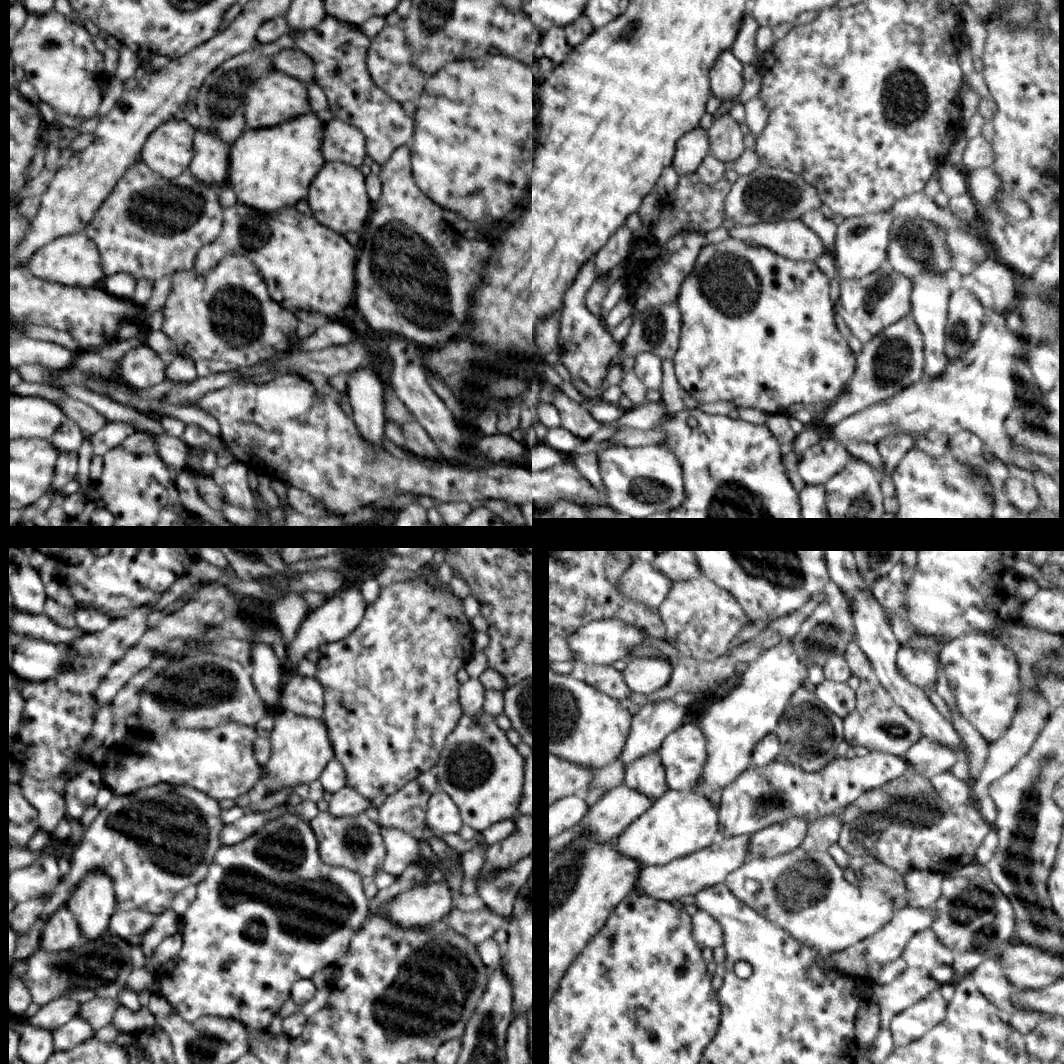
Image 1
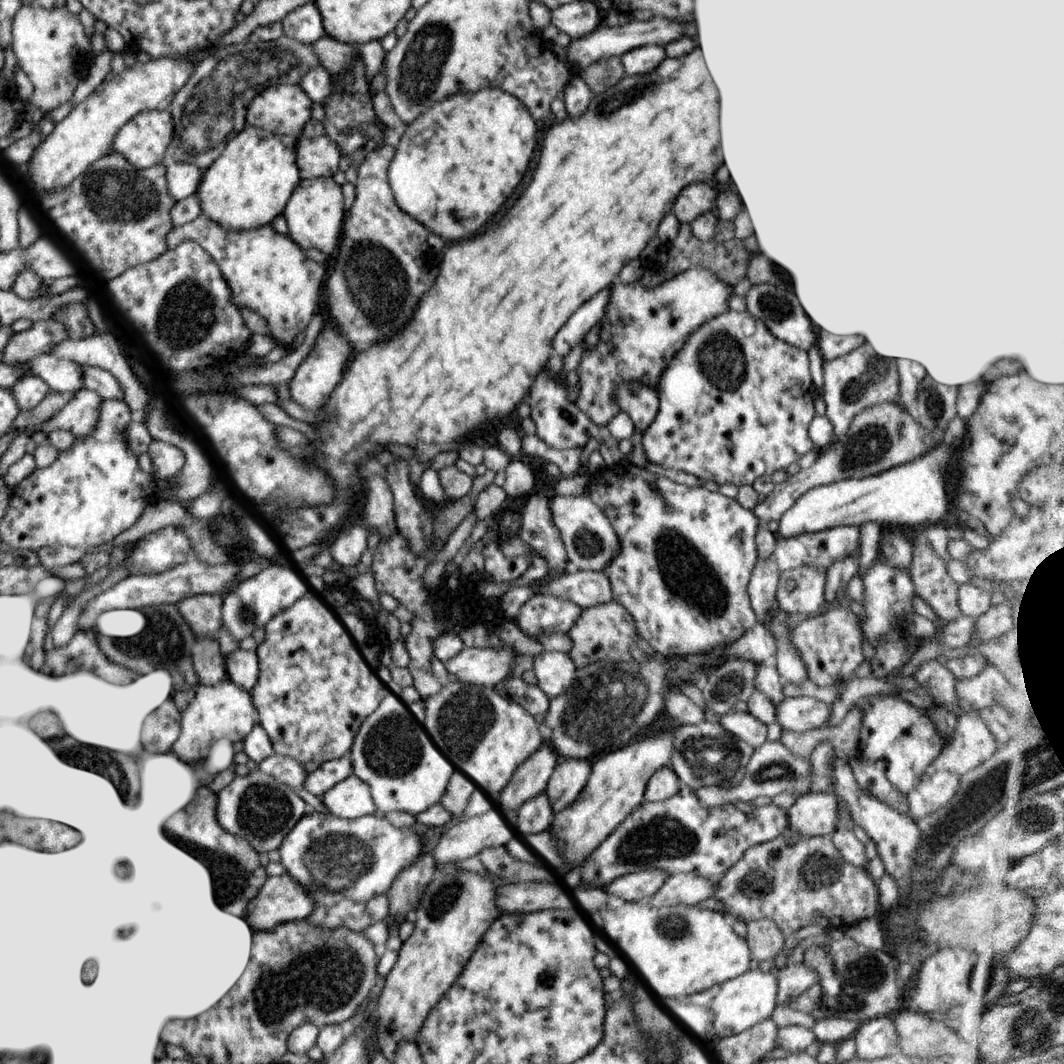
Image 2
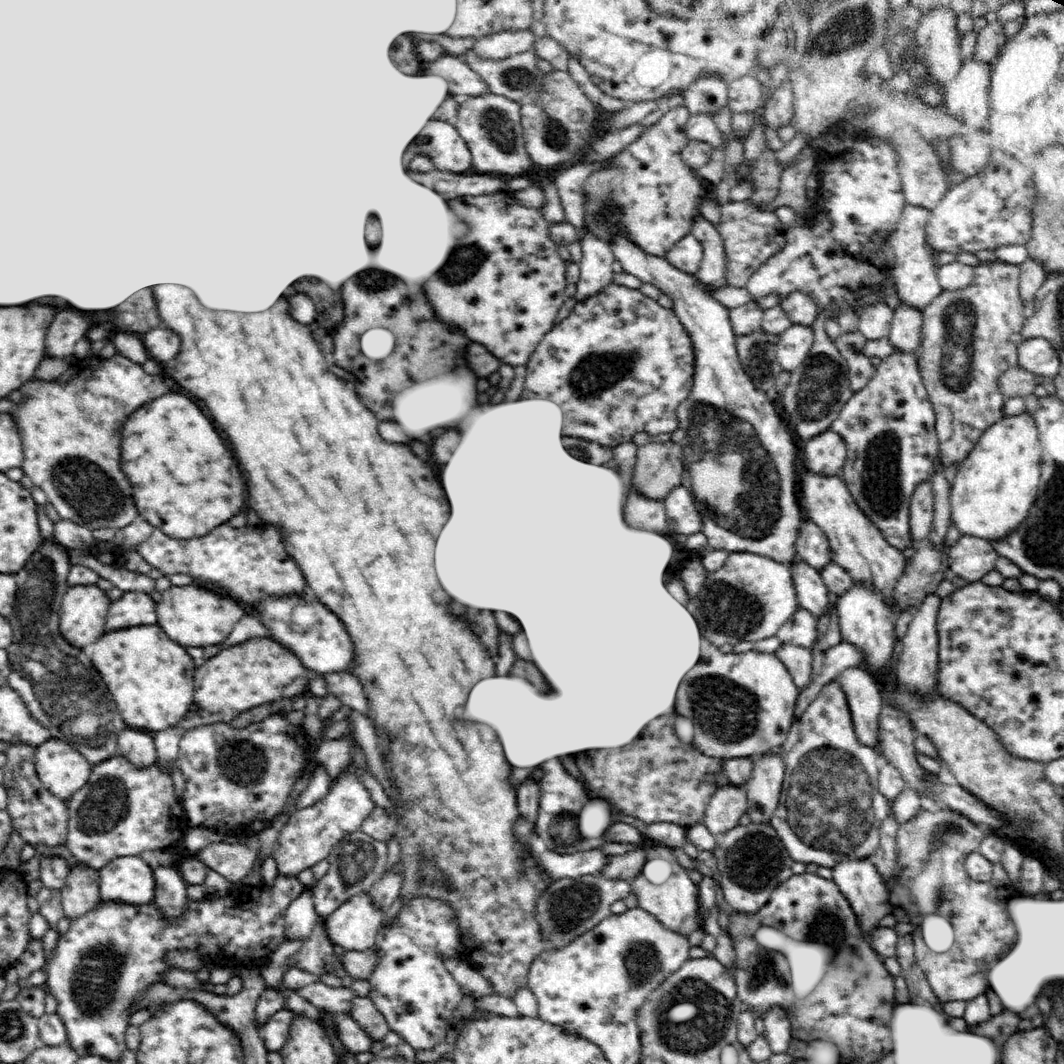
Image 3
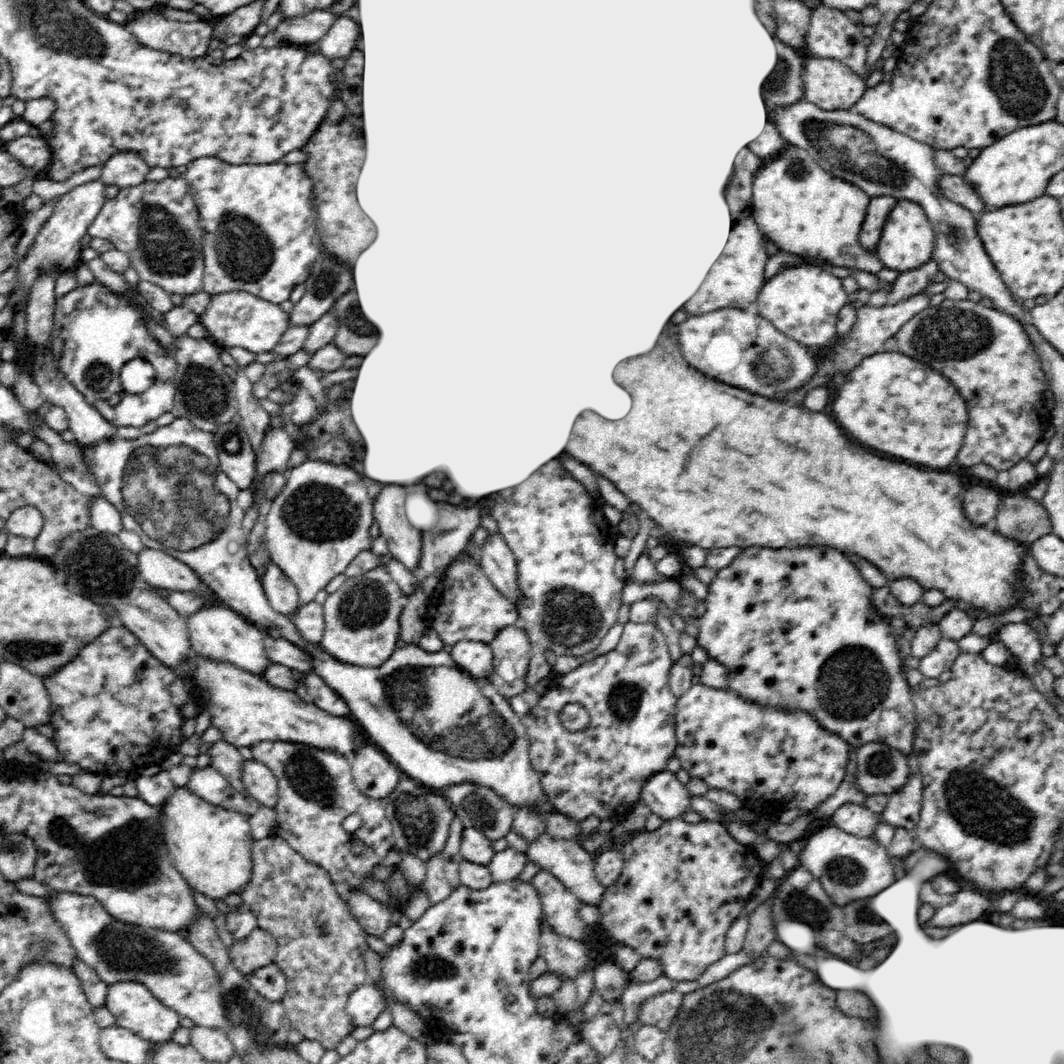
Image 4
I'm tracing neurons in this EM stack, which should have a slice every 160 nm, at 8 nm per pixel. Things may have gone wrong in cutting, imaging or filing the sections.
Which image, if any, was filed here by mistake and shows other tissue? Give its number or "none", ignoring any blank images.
none

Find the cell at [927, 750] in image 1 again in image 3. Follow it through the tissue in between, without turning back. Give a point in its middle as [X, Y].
[906, 333]

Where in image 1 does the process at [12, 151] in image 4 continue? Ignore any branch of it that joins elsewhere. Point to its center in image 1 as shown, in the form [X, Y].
[61, 933]

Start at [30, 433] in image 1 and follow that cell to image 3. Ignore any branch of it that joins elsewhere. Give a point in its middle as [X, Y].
[300, 917]

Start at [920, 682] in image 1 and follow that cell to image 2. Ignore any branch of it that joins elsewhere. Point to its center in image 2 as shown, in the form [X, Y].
[800, 716]

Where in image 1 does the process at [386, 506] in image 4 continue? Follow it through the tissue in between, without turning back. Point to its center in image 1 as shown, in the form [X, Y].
[601, 644]

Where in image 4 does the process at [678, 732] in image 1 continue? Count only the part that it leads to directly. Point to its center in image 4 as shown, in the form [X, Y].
[322, 697]

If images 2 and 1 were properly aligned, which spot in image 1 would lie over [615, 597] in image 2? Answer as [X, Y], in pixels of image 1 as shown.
[697, 571]

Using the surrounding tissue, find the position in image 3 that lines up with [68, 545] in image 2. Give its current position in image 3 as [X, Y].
[452, 981]

